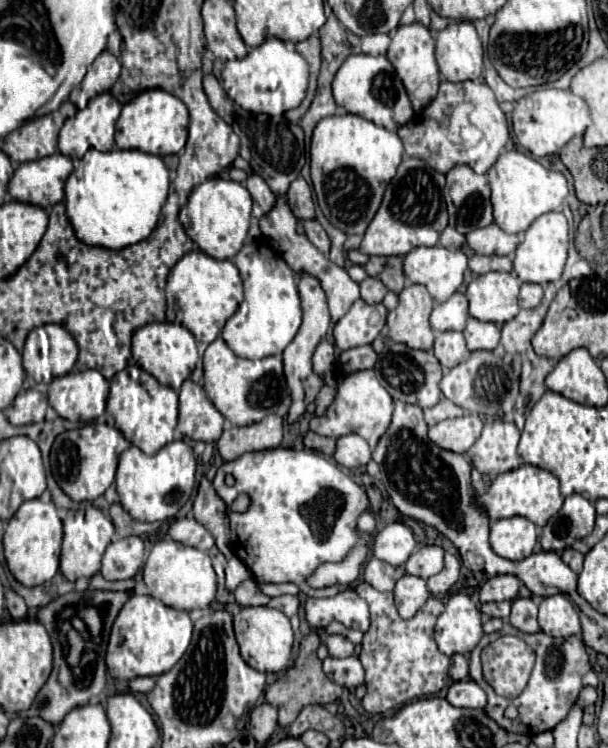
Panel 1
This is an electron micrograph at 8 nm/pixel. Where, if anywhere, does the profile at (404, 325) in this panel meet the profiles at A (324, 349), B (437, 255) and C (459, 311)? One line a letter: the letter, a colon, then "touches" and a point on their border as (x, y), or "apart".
A: apart
B: touches (424, 287)
C: touches (429, 319)

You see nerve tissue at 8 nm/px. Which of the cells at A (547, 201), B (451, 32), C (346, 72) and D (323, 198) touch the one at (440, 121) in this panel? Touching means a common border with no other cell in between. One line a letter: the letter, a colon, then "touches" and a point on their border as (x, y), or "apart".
A: touches (493, 163)
B: touches (461, 81)
C: touches (405, 123)
D: touches (402, 142)

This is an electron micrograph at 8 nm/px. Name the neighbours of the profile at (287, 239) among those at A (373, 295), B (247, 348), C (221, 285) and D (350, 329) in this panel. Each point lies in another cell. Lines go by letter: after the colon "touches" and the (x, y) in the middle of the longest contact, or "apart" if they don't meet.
A: touches (359, 291)
B: touches (286, 263)
C: apart
D: touches (347, 311)

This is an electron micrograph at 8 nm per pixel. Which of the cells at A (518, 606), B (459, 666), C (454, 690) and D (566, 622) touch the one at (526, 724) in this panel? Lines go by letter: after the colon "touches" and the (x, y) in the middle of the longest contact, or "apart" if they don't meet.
A: touches (520, 629)
B: touches (469, 666)
C: touches (482, 689)
D: touches (557, 637)

